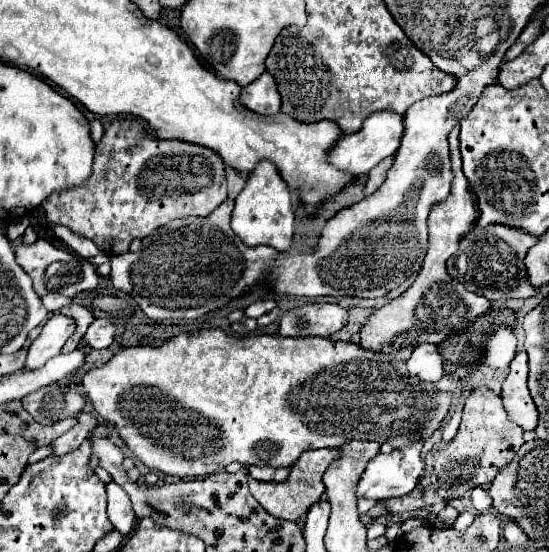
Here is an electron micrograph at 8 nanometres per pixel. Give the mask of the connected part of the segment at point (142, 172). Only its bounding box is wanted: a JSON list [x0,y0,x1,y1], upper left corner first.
[44,119,226,255]

